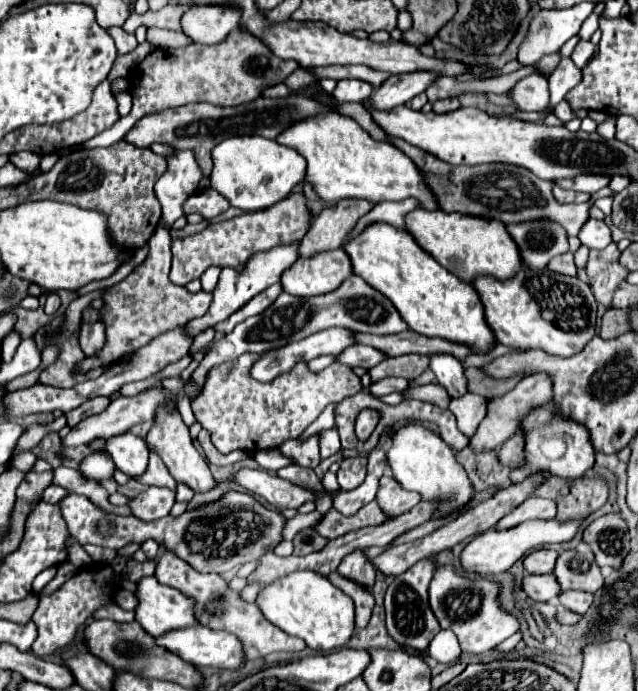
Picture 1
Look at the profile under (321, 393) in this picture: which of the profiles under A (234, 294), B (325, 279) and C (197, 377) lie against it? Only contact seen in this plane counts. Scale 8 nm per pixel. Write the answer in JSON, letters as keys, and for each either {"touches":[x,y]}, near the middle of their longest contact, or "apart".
{"A":"apart","B":"apart","C":{"touches":[219,365]}}

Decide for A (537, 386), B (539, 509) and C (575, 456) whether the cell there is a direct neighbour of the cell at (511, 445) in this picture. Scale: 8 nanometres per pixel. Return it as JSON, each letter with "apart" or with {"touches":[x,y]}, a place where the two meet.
{"A":{"touches":[507,439]},"B":"apart","C":{"touches":[523,450]}}

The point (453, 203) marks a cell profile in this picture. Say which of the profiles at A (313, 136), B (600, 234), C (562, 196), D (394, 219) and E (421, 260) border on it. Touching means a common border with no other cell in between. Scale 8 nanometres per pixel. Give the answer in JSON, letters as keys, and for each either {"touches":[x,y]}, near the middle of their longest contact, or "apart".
{"A":{"touches":[420,171]},"B":{"touches":[582,226]},"C":{"touches":[564,203]},"D":"apart","E":"apart"}

